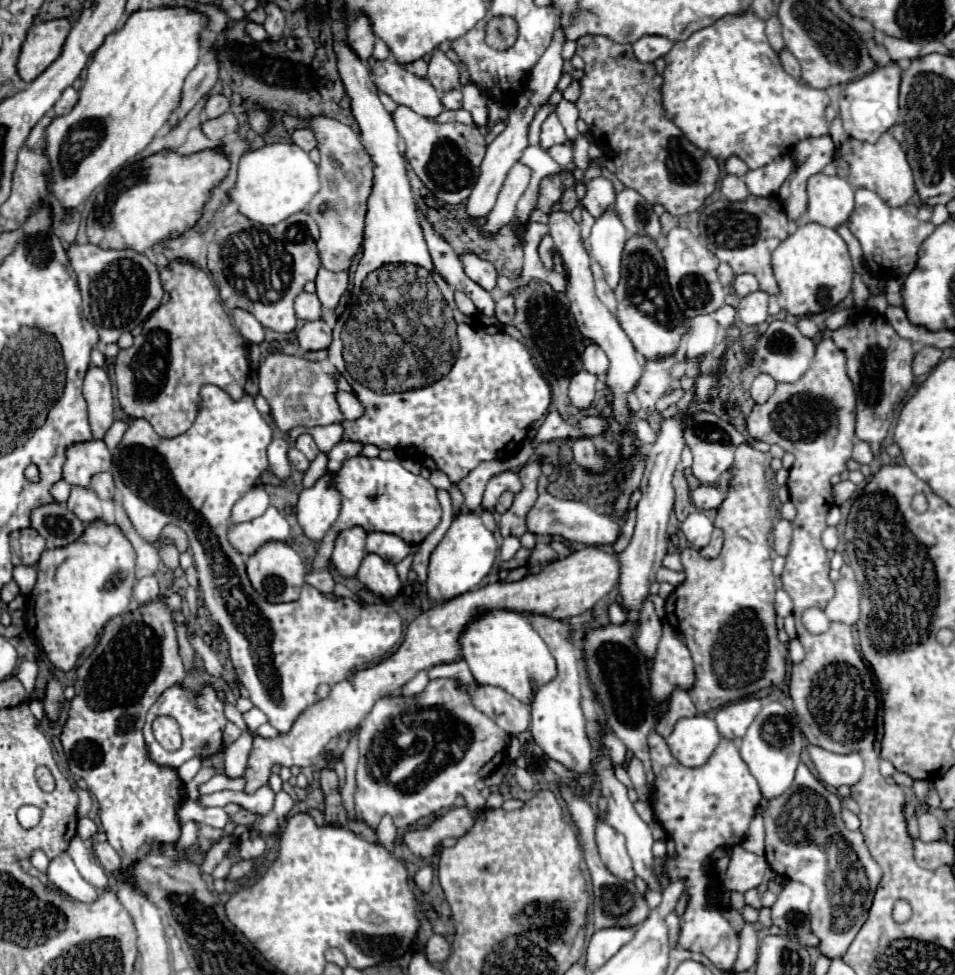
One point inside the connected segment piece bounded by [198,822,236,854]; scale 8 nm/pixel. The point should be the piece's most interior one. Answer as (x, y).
(207, 835)

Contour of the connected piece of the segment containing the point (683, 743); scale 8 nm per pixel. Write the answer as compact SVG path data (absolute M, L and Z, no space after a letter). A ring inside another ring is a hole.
M698 714L692 718L680 718L674 724L672 734L666 738L666 744L672 756L684 766L702 766L720 742L716 722L710 716Z

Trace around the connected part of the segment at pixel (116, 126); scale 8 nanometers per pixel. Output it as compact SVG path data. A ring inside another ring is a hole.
M184 6L150 8L132 12L114 34L106 36L104 44L96 50L88 64L78 104L70 114L56 116L46 130L46 154L52 162L50 192L62 202L64 208L82 210L94 188L120 172L166 126L168 118L180 104L188 72L200 60L200 36L206 26L208 16L198 10Z

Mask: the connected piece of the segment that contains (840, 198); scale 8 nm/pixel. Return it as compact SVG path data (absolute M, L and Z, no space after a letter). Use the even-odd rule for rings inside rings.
M814 174L806 182L808 220L836 228L844 224L854 210L854 188L838 176Z

